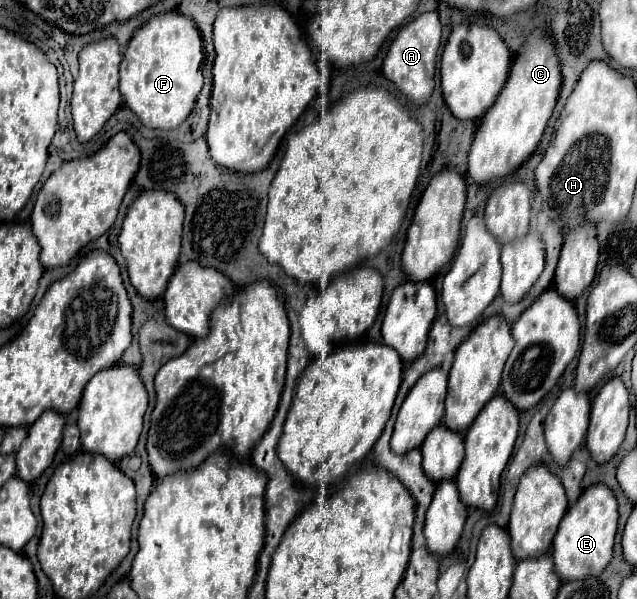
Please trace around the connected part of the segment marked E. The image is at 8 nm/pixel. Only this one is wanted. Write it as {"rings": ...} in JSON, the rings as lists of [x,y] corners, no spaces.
{"rings":[[[603,483],[585,489],[583,495],[579,497],[579,501],[567,509],[567,515],[563,517],[559,531],[553,539],[551,555],[555,561],[557,575],[563,581],[599,577],[613,557],[617,521],[619,521],[617,499],[611,493],[611,489]]]}

